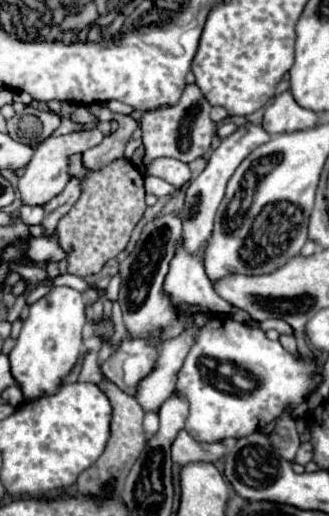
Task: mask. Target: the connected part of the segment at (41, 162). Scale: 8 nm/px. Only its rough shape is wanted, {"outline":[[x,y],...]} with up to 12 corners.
{"outline":[[99,129],[45,139],[19,179],[23,205],[45,205],[69,181],[67,161]]}

